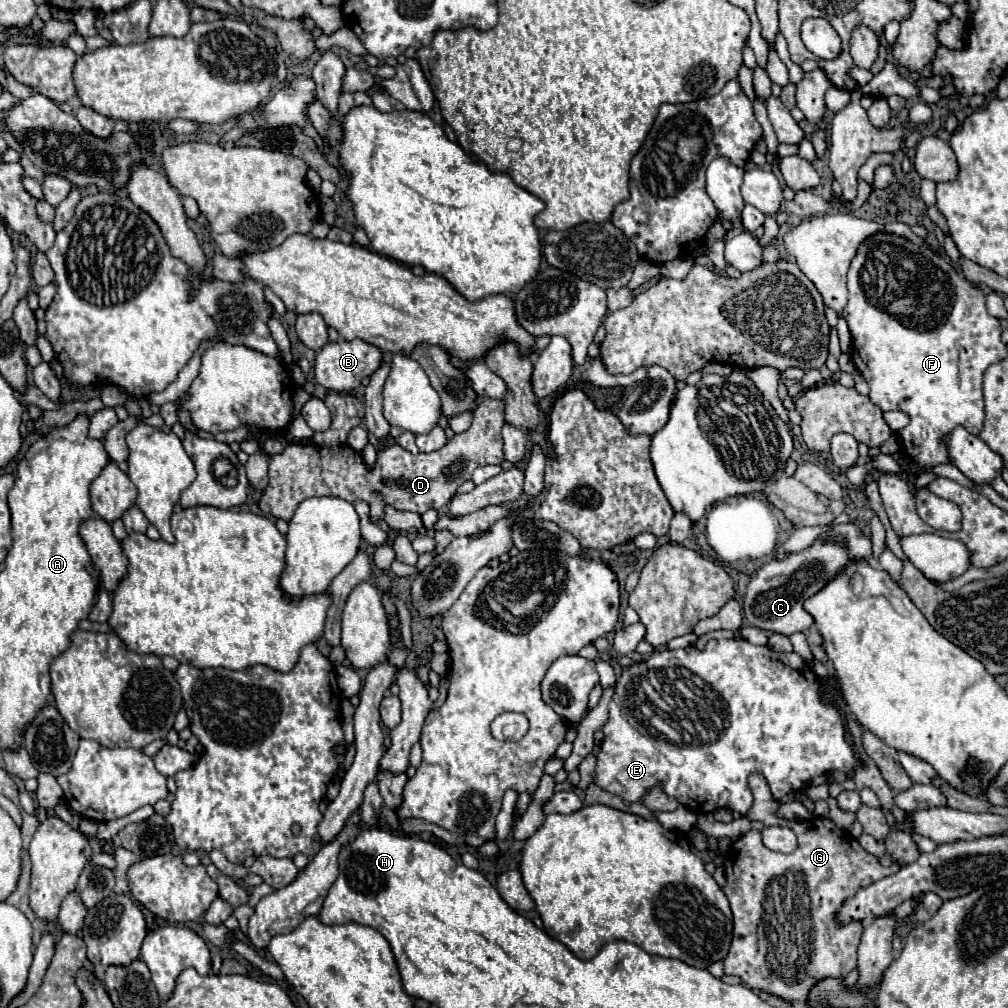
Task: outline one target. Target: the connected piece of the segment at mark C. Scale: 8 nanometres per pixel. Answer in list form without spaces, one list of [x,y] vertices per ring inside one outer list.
[[[833,524],[827,534],[819,536],[809,548],[801,552],[791,552],[783,560],[769,560],[761,566],[743,598],[743,610],[749,624],[779,634],[795,634],[813,626],[813,616],[803,608],[803,602],[817,594],[827,582],[839,576],[851,560],[867,560],[871,556],[871,538],[863,534],[857,524]]]

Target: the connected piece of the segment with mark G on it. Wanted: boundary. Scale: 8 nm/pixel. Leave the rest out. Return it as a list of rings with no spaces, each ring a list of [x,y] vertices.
[[[759,774],[749,776],[749,786],[753,792],[752,807],[745,815],[753,821],[760,821],[765,826],[782,826],[791,828],[797,836],[797,850],[791,854],[779,854],[763,846],[761,832],[751,830],[737,838],[729,850],[737,850],[725,862],[725,888],[733,910],[733,942],[729,954],[725,956],[725,974],[739,976],[743,984],[755,990],[765,990],[785,1002],[807,1002],[809,990],[823,978],[845,978],[857,964],[857,944],[863,932],[863,924],[859,920],[851,920],[849,924],[837,922],[837,912],[845,900],[857,894],[859,888],[869,886],[885,876],[891,876],[903,868],[903,864],[895,862],[885,868],[879,860],[861,848],[861,844],[847,832],[837,828],[829,818],[811,818],[811,820],[783,820],[777,818],[780,802],[775,800],[767,782]]]

